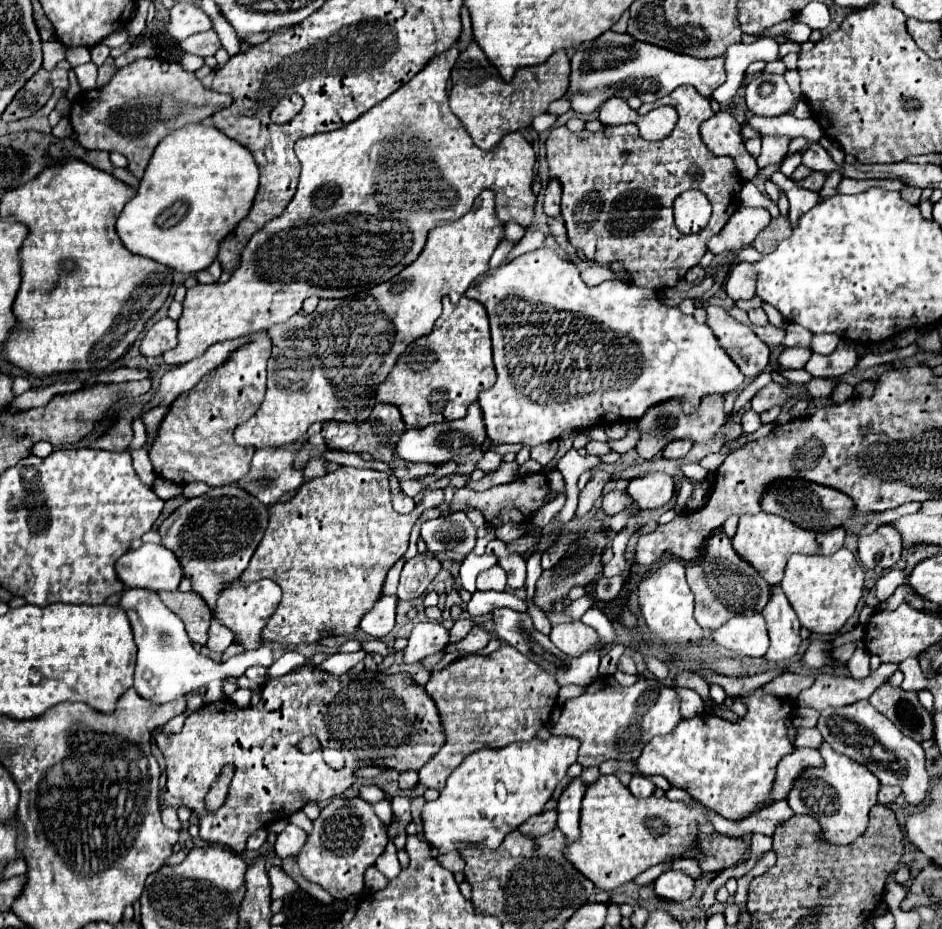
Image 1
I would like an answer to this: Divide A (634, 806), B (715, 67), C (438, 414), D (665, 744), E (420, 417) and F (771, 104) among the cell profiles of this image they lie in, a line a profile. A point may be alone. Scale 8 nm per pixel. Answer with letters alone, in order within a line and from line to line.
A
B
C E
D
F

